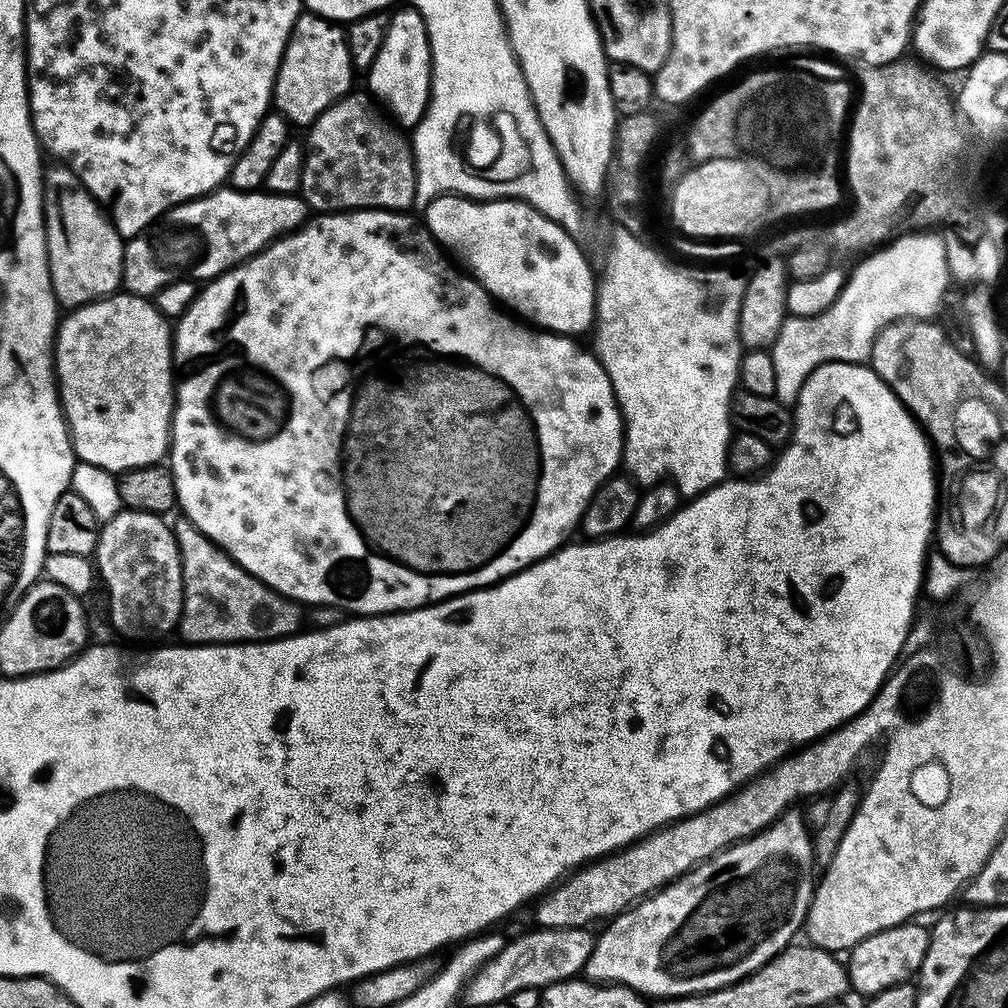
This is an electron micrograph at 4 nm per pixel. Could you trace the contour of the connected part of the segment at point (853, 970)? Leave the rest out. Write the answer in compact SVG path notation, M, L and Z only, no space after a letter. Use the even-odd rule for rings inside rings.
M909 922L887 928L878 934L870 934L870 938L851 945L849 952L852 953L846 956L851 991L865 998L871 998L899 984L909 983L920 971L928 949L929 935L929 929L923 928L920 922Z

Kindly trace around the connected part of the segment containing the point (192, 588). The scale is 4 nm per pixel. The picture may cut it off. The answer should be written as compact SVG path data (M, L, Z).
M180 518L174 524L182 562L182 610L178 633L185 645L251 644L282 640L301 631L301 605L254 578L226 550L222 550L194 522Z

